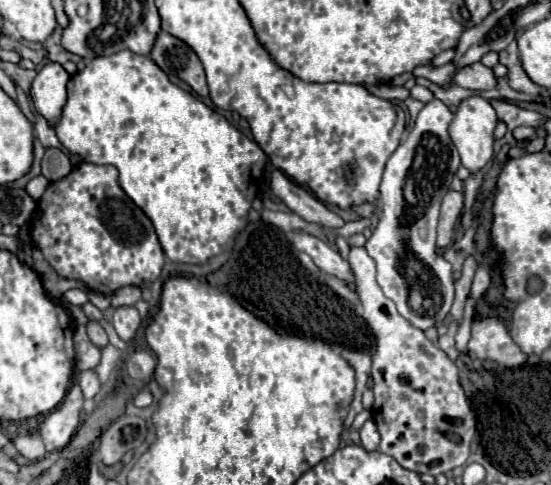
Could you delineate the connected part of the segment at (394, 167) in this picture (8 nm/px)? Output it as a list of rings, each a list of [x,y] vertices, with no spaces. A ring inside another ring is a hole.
[[[432,98],[428,104],[424,104],[412,132],[402,140],[402,144],[394,150],[394,154],[386,162],[386,170],[380,184],[380,214],[372,230],[372,236],[366,242],[366,250],[376,262],[376,270],[378,270],[376,280],[382,292],[396,304],[398,312],[420,330],[440,324],[446,318],[450,304],[454,300],[452,266],[436,252],[436,224],[438,224],[440,202],[448,192],[448,186],[460,166],[458,150],[448,136],[450,122],[452,122],[452,112],[444,102]],[[406,252],[416,254],[422,260],[422,264],[438,278],[438,288],[442,296],[438,308],[436,304],[430,304],[422,312],[412,310],[408,302],[410,288],[398,264],[400,256]]]

